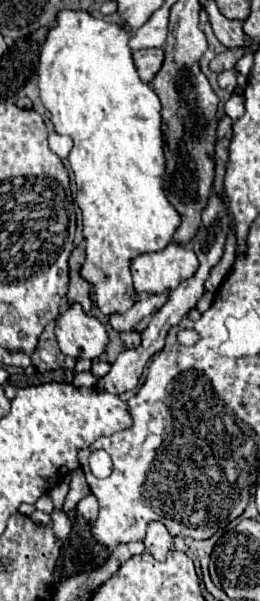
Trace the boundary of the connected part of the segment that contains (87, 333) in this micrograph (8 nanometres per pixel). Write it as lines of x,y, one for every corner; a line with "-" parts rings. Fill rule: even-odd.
70,306
64,314
58,316
56,340
66,356
86,360
98,360
108,346
104,324
84,314
80,306

